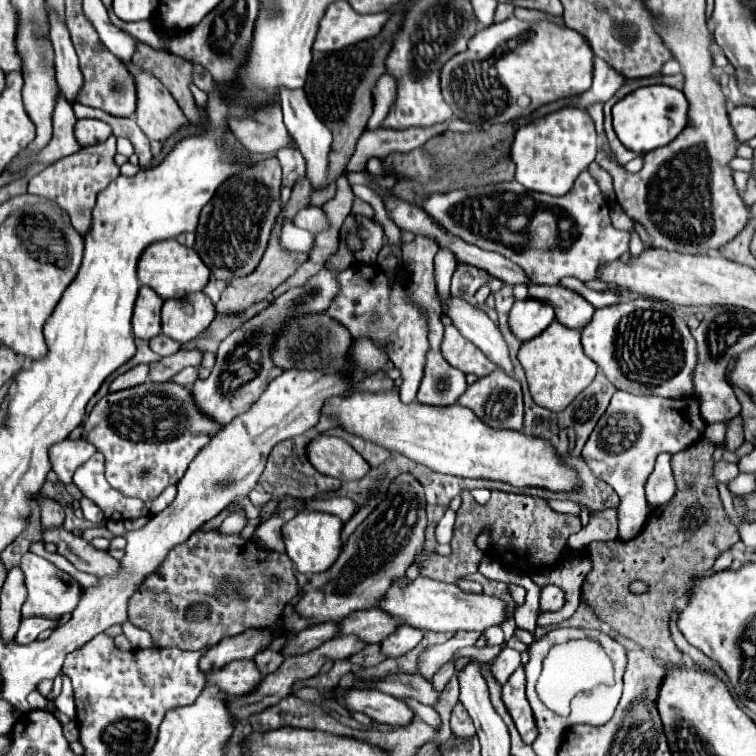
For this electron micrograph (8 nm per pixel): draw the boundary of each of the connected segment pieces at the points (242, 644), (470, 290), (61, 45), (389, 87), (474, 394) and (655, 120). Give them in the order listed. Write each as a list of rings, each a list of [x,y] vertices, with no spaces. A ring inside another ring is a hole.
[[[247,630],[243,634],[223,638],[205,652],[199,660],[199,670],[207,674],[207,670],[219,670],[219,666],[227,666],[227,662],[253,658],[273,642],[271,638],[273,634],[267,630]]]
[[[461,264],[453,272],[451,294],[455,294],[455,298],[463,298],[463,300],[471,302],[473,296],[475,296],[475,292],[477,292],[477,288],[483,286],[483,284],[487,284],[491,288],[491,292],[499,292],[503,288],[503,282],[497,280],[497,278],[493,278],[485,270]]]
[[[51,16],[51,42],[55,50],[55,78],[59,84],[59,90],[63,96],[75,104],[75,98],[83,86],[83,74],[79,70],[77,54],[69,38],[69,30],[63,22],[59,22],[55,16]]]
[[[383,74],[383,78],[379,78],[379,82],[375,82],[375,108],[373,108],[373,114],[367,124],[369,130],[375,130],[381,126],[391,104],[395,102],[395,94],[397,94],[395,80],[389,74]]]
[[[501,368],[495,372],[479,378],[475,384],[467,388],[467,392],[459,398],[459,404],[473,410],[487,426],[491,428],[509,428],[509,430],[521,430],[523,428],[523,394],[521,384],[505,374]]]
[[[665,84],[637,88],[613,106],[613,130],[629,150],[647,154],[655,148],[667,146],[671,140],[677,138],[677,134],[687,126],[687,110],[687,98],[677,88]]]

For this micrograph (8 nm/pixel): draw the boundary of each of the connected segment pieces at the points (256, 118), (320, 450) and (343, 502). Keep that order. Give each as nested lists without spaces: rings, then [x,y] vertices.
[[[277,102],[275,106],[263,106],[263,110],[255,110],[251,118],[231,118],[229,130],[249,154],[275,154],[293,142],[283,124],[281,106]]]
[[[317,434],[307,442],[307,460],[317,472],[341,482],[359,480],[369,472],[369,464],[341,438]]]
[[[327,498],[327,500],[307,500],[307,508],[339,516],[343,522],[347,522],[359,506],[349,498]]]

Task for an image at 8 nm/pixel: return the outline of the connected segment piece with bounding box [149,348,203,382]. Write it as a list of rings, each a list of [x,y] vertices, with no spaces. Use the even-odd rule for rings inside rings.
[[[197,348],[191,350],[179,350],[173,356],[161,358],[161,362],[151,364],[151,372],[149,372],[149,380],[151,382],[167,382],[171,380],[179,370],[187,368],[187,366],[199,366],[203,358],[203,352]]]

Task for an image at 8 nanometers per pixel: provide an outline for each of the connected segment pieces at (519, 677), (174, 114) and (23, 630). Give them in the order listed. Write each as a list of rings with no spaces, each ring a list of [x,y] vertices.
[[[523,666],[511,674],[509,682],[503,686],[503,702],[523,738],[525,744],[535,740],[535,718],[531,714],[531,706],[525,698],[525,672]]]
[[[131,62],[123,64],[133,72],[137,82],[137,124],[151,140],[153,156],[159,156],[167,138],[183,128],[187,118],[157,78],[135,68]]]
[[[39,616],[25,618],[21,622],[21,628],[19,628],[15,640],[19,644],[29,644],[29,642],[33,642],[39,636],[39,632],[49,630],[49,628],[55,628],[55,626],[57,626],[57,620],[51,620],[51,618],[39,618]]]

